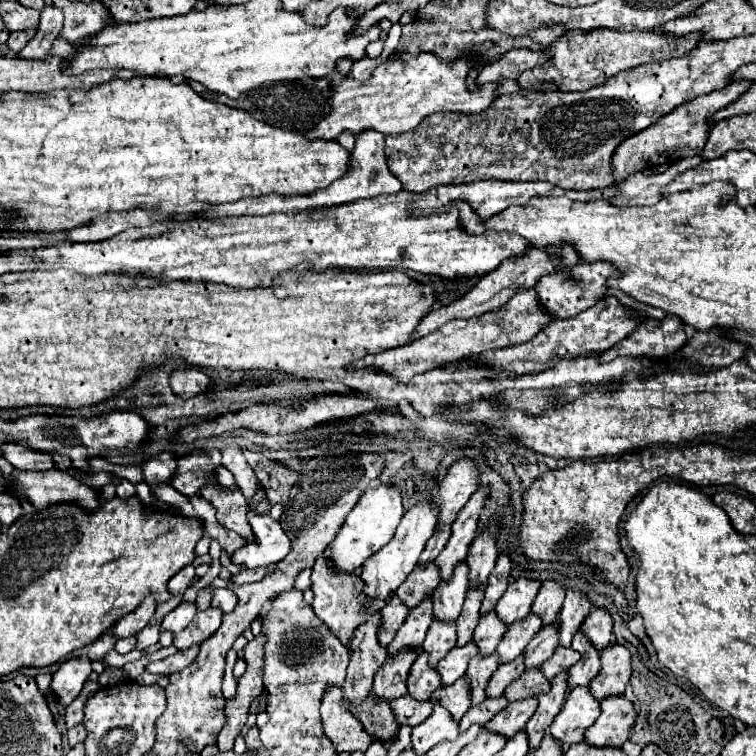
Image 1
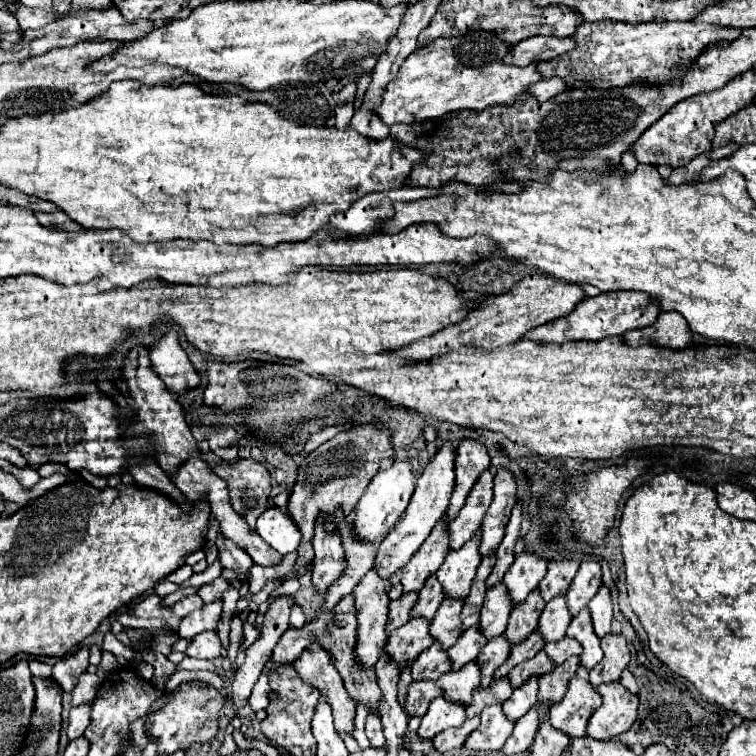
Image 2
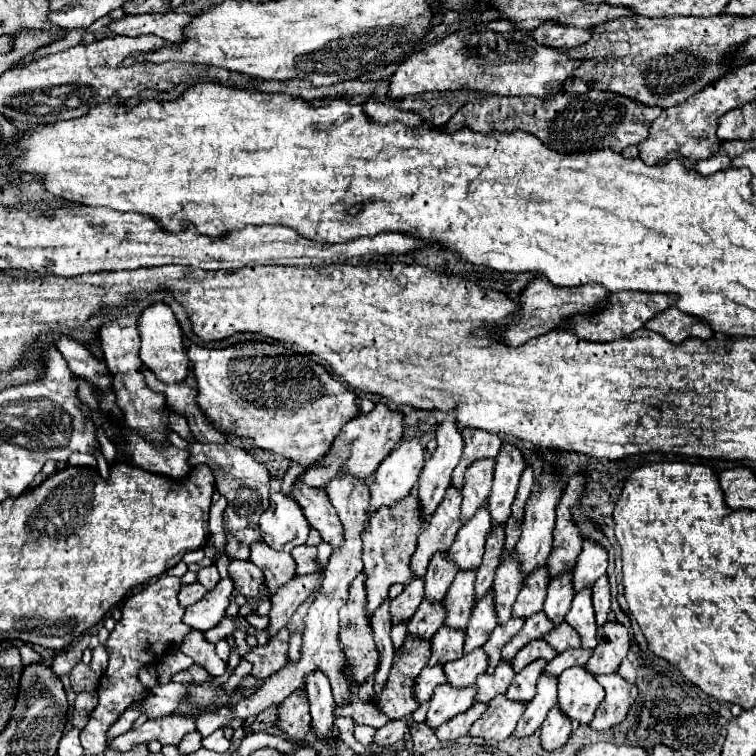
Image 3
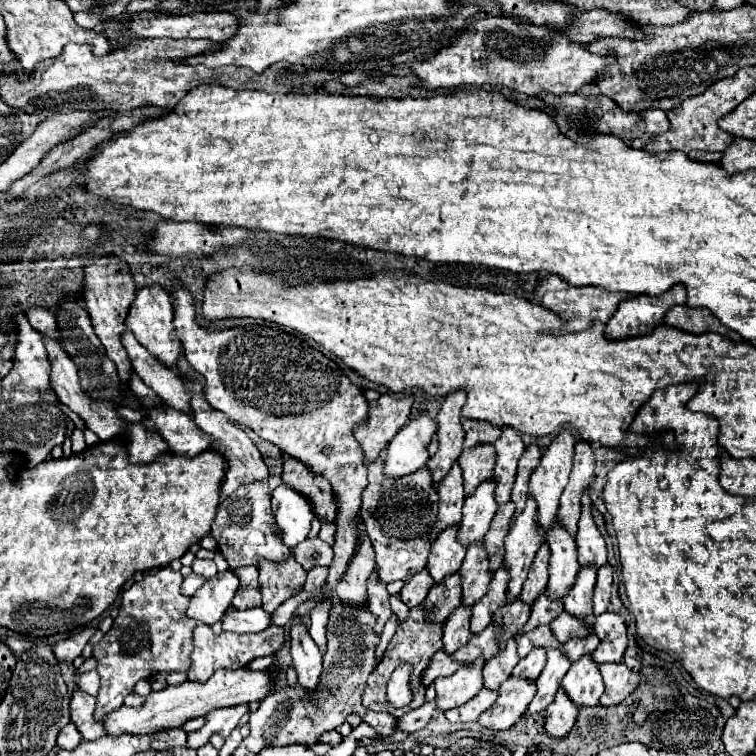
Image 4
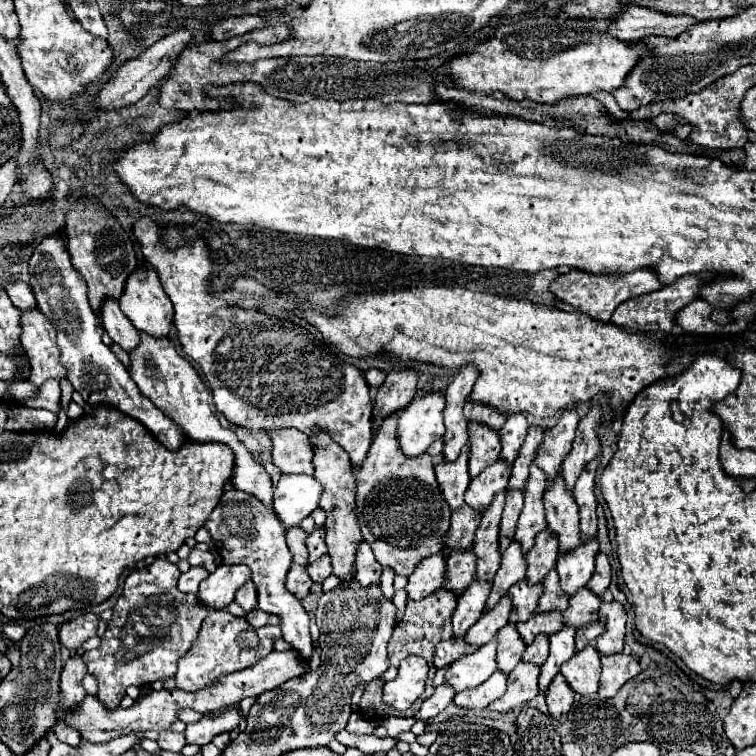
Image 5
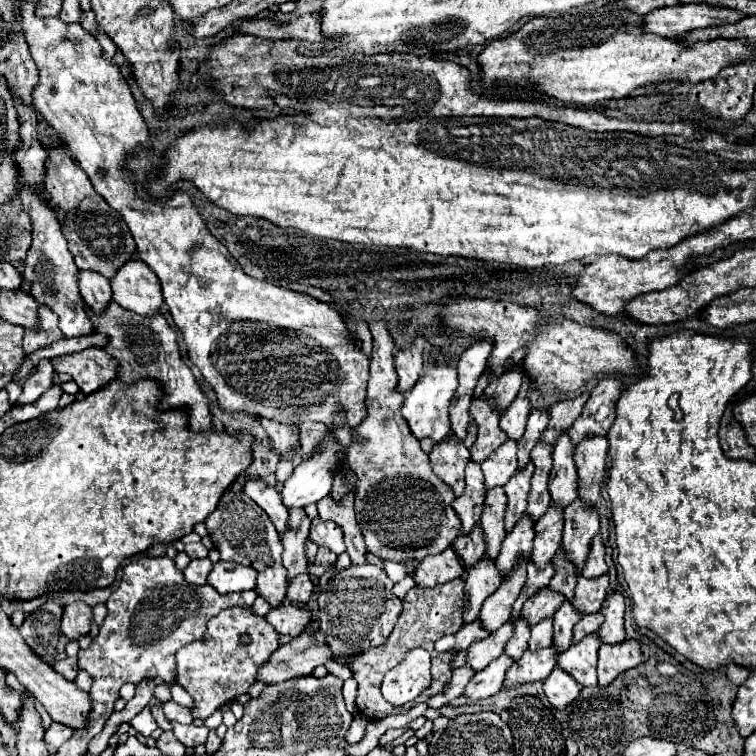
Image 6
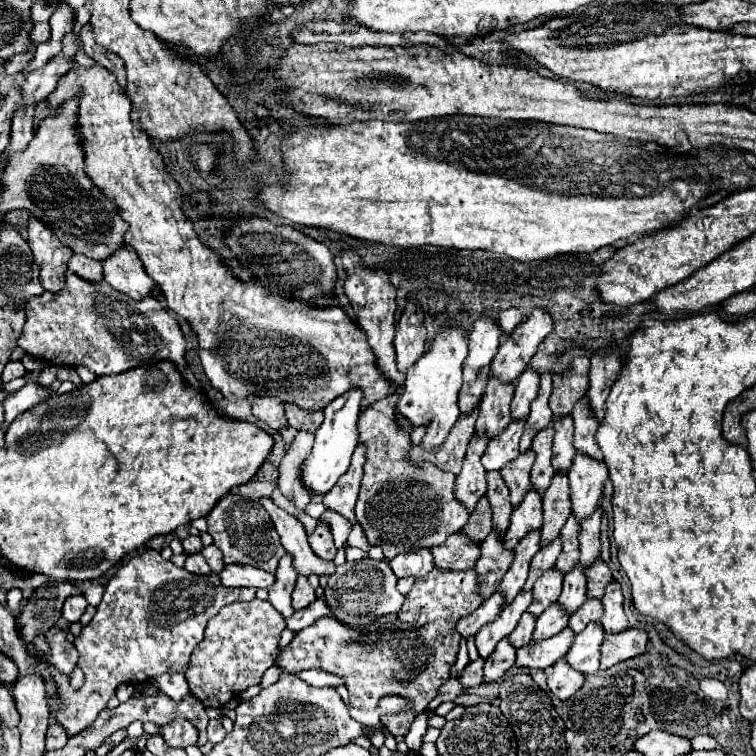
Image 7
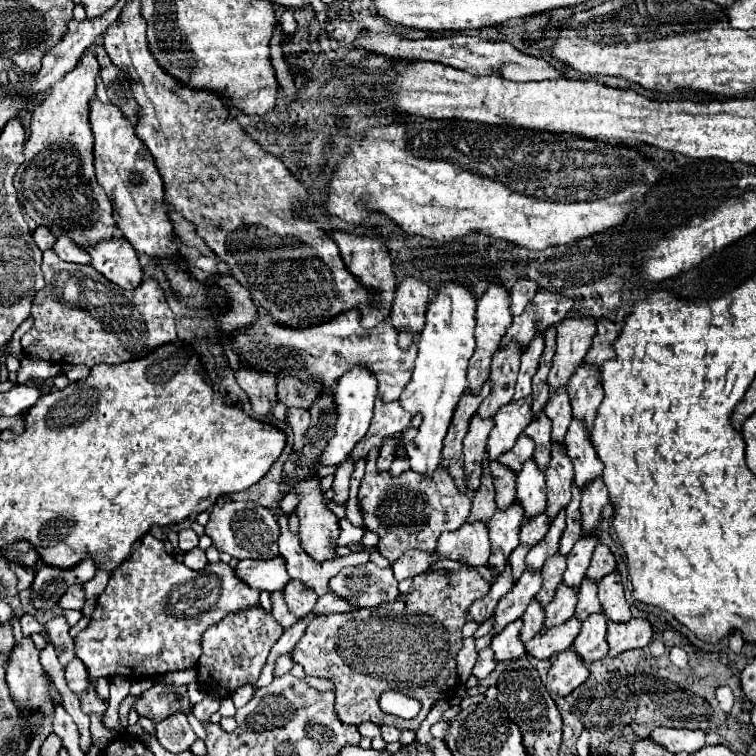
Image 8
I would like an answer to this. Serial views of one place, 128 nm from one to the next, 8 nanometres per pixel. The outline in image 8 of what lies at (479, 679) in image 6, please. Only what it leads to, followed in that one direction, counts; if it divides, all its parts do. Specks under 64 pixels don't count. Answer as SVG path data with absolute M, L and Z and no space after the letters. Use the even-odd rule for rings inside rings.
M516 620L512 624L508 624L498 636L494 636L490 648L494 652L494 660L496 662L506 662L506 660L516 660L516 658L522 658L526 654L524 650L524 644L518 636L522 628L522 620Z

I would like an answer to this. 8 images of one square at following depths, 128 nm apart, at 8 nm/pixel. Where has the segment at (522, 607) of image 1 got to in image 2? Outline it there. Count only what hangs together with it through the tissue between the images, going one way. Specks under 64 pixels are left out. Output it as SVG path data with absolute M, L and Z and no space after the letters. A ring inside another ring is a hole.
M530 552L518 554L502 580L512 598L512 604L520 604L522 600L526 600L526 596L538 588L544 574L546 562L542 558Z

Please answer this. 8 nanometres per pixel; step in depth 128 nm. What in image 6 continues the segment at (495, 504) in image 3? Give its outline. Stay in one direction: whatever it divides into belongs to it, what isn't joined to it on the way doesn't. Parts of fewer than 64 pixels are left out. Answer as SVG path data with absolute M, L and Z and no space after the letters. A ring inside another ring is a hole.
M518 396L508 408L506 412L500 416L500 428L506 432L506 436L510 440L520 440L524 430L526 430L526 420L530 414L530 402L528 398Z

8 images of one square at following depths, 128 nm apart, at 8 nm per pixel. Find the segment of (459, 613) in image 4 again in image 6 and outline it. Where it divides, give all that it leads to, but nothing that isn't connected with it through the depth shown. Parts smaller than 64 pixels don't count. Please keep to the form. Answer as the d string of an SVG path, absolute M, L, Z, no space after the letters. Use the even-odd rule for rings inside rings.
M482 558L466 574L464 586L464 624L474 622L484 600L502 584L502 574L488 558Z

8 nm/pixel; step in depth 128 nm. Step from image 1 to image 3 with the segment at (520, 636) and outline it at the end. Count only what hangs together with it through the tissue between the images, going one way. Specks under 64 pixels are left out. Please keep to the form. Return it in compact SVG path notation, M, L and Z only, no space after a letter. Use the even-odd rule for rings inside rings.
M546 566L538 568L536 572L532 572L526 580L524 586L512 606L512 618L530 618L536 612L542 612L542 604L546 598L546 588L548 588L548 572Z

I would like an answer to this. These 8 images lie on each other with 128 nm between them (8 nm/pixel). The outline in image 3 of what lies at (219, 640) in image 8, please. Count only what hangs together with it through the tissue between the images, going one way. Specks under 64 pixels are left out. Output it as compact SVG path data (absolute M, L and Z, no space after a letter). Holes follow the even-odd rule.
M282 628L266 646L256 646L246 656L252 664L252 676L266 680L274 672L278 672L288 660L288 630ZM192 630L186 634L186 640L182 640L180 650L186 656L192 656L198 664L202 664L212 676L220 676L226 672L224 662L218 658L218 654L214 650L214 644L206 642L202 632L198 632L198 630Z

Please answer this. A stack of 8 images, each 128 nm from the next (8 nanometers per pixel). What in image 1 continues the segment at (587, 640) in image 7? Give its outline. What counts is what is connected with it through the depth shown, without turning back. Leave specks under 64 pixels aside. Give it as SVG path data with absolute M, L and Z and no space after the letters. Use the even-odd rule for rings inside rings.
M578 686L574 688L574 692L566 696L560 714L554 718L554 724L550 726L550 734L564 746L578 744L584 740L584 730L596 722L598 714L600 702L594 700L586 686Z

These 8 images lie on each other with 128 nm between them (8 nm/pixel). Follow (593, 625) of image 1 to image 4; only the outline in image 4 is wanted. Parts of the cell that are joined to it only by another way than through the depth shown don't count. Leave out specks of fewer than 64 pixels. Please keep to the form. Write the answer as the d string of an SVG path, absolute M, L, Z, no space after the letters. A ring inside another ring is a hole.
M606 564L598 570L598 582L594 588L594 616L600 616L606 612L610 604L610 588L612 588L612 568Z

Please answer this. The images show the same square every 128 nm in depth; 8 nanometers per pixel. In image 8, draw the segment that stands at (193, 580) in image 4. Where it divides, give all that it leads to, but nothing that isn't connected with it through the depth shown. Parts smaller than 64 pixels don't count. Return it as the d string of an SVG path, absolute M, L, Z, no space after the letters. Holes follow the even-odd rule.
M200 548L190 550L190 552L184 556L184 564L186 564L188 568L192 568L192 570L202 570L202 568L208 564L204 550L200 550Z

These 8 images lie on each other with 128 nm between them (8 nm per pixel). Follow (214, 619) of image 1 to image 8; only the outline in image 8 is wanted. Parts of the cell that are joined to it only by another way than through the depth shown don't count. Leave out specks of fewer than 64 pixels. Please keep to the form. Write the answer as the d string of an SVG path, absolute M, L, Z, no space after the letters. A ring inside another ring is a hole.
M280 556L268 562L266 560L242 560L236 564L234 572L250 588L266 590L266 592L284 590L284 586L290 580L284 560Z

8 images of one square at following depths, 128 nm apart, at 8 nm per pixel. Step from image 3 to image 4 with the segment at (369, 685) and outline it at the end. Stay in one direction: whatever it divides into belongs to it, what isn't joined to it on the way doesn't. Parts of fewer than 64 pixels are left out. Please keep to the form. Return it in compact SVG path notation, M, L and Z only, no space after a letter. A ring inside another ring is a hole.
M392 613L392 616L389 618L388 622L386 622L383 632L380 635L380 643L375 652L378 664L381 662L389 642L396 633L397 627L398 627L397 616L394 613Z

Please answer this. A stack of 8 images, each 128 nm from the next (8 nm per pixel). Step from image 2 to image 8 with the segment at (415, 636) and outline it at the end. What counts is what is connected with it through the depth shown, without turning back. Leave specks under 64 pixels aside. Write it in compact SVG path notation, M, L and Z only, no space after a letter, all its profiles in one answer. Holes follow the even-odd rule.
M488 460L484 462L484 476L482 476L482 486L474 494L472 500L472 512L468 516L468 522L488 522L496 512L496 502L494 502L494 484L488 468Z

